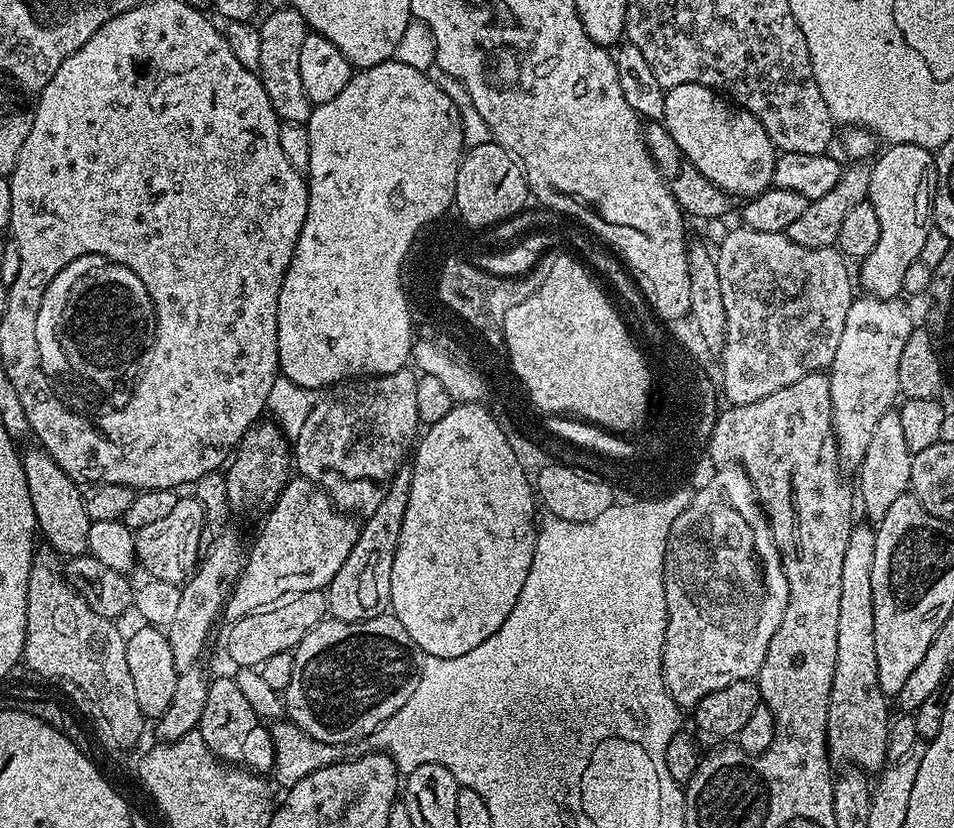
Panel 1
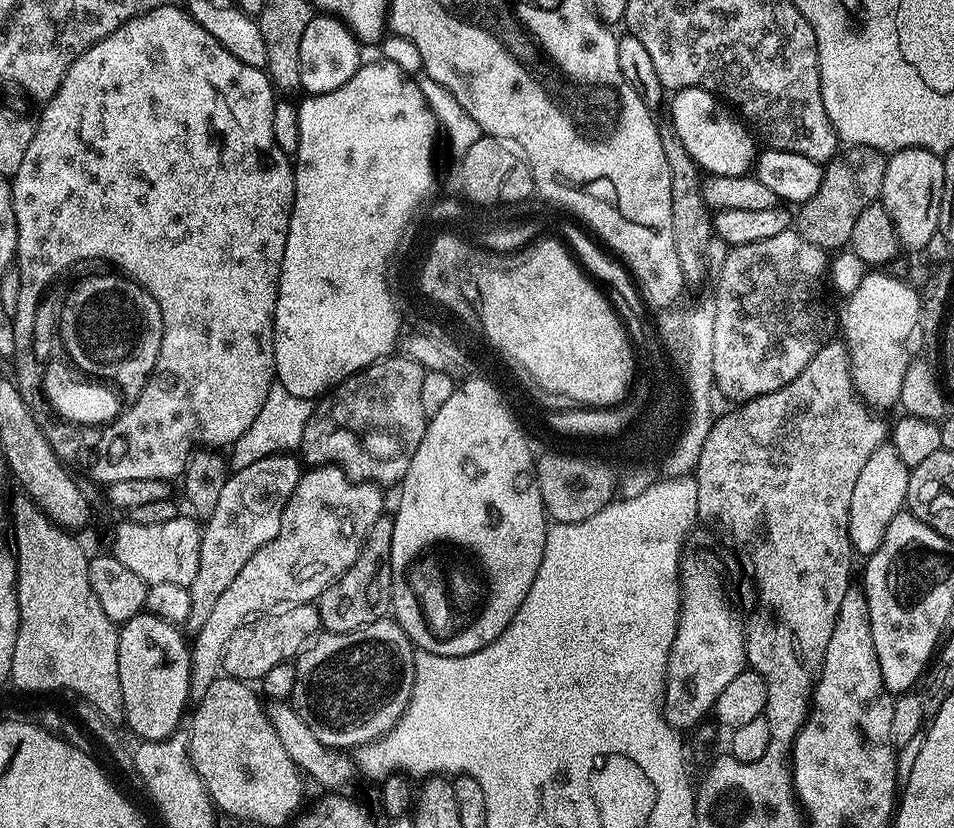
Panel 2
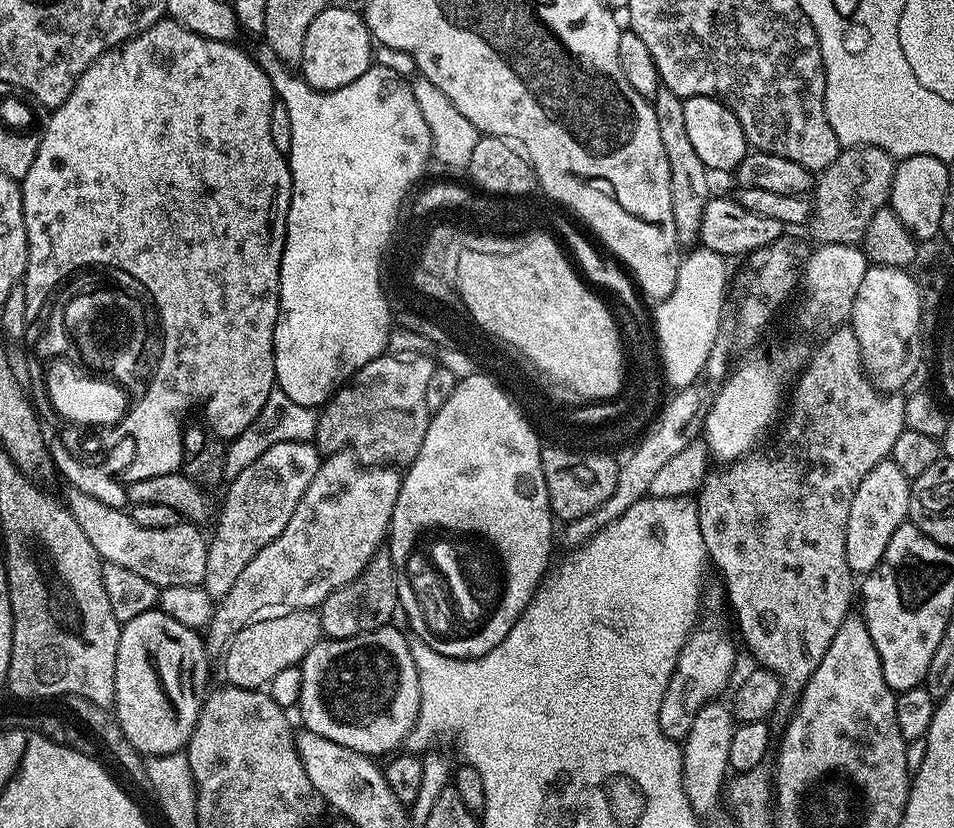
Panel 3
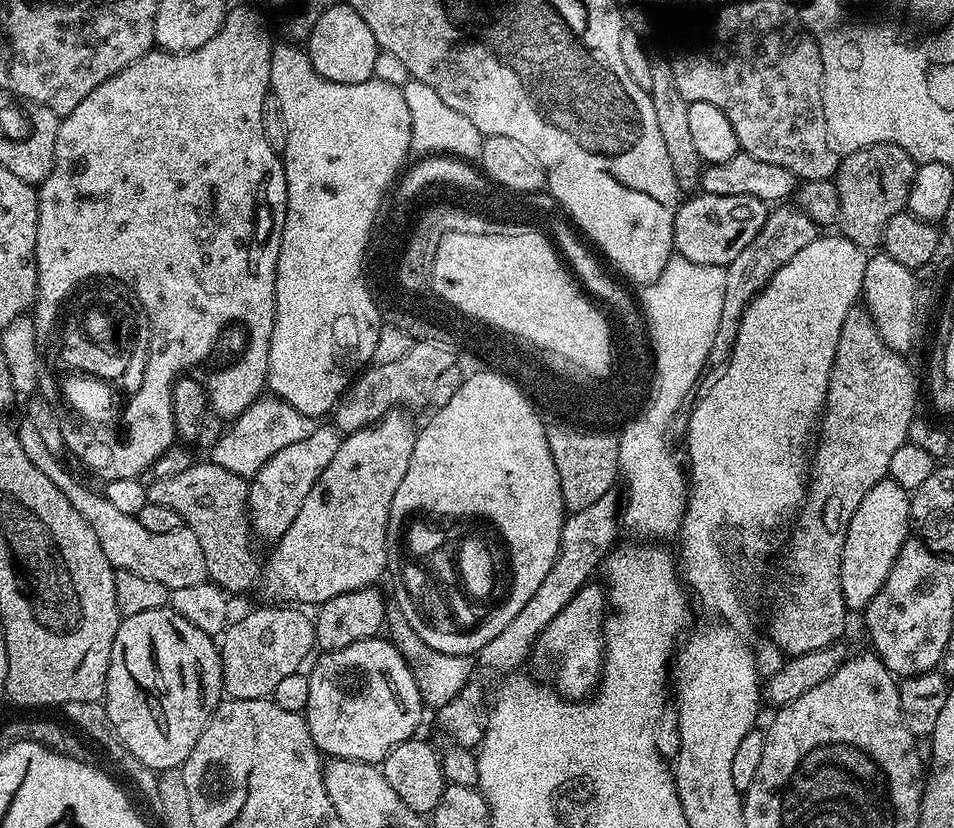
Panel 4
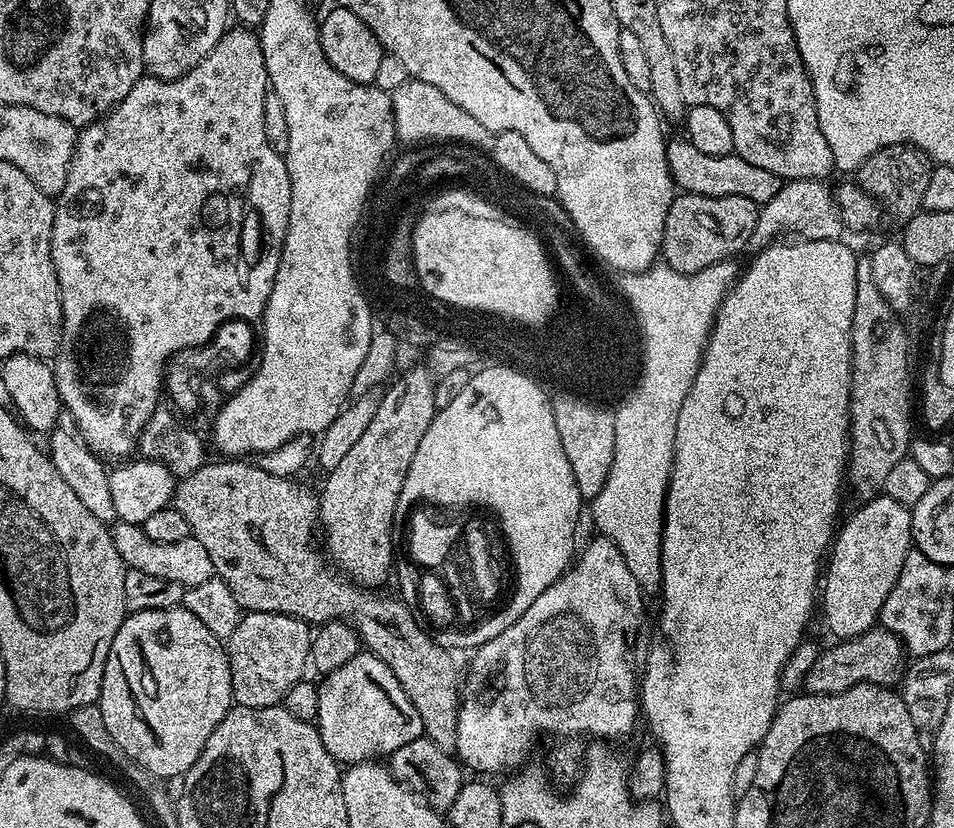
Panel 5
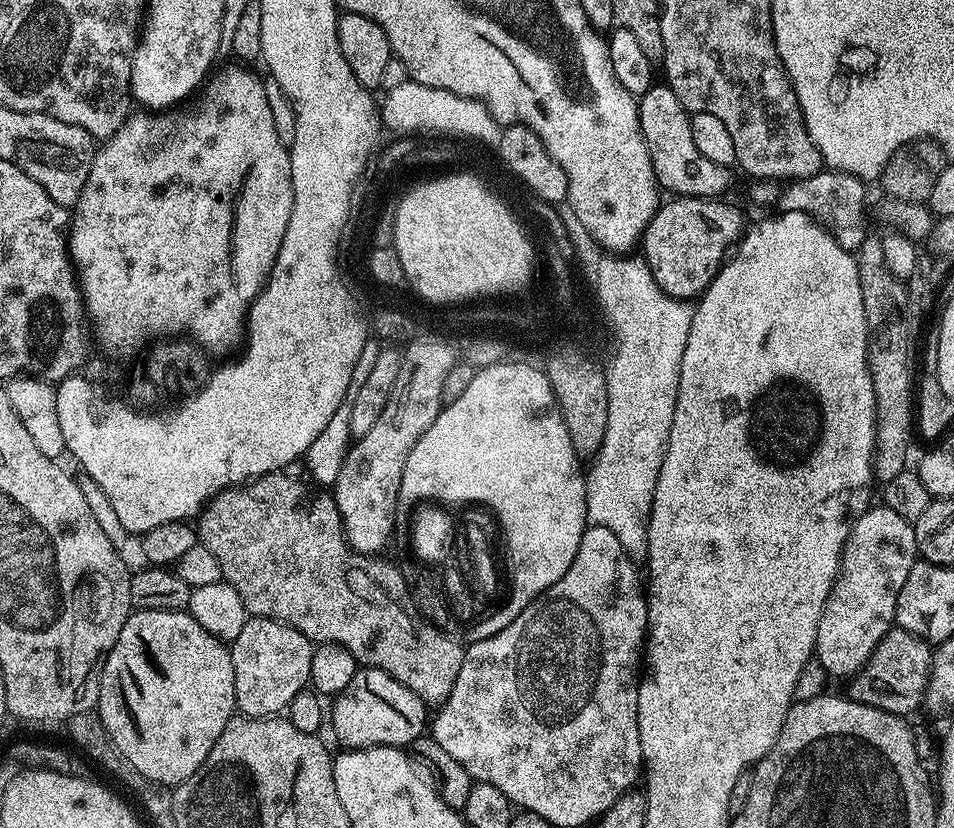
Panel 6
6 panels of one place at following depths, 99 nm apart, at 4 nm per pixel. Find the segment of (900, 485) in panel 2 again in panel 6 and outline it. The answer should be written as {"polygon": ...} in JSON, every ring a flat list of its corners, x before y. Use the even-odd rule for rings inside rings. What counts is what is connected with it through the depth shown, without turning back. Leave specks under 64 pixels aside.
{"polygon":[[872,506,854,522,840,555,840,572,826,598,826,606,822,610,822,618,816,631,814,656,822,662,829,677,849,677,868,661,870,654,876,649,876,643,893,627,898,594,902,586,906,586,906,574,910,574,917,559,916,530,913,521,902,518,902,514,894,514,894,510,883,506]]}

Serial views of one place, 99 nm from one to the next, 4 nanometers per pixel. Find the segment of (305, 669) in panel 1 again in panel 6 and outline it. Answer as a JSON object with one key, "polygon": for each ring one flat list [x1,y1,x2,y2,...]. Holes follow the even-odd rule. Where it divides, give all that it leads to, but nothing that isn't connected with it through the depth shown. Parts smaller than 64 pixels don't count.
{"polygon":[[361,667,340,695,330,704,330,728,345,749,399,748,411,746,419,736,425,735,426,705,402,682,390,678,381,668]]}

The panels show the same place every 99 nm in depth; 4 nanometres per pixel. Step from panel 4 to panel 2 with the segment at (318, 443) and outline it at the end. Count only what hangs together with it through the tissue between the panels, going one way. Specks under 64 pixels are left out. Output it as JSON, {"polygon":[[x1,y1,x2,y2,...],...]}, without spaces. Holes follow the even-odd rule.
{"polygon":[[292,454,267,456,258,462,250,462,250,466,246,466,246,470,238,470,229,475,222,494,219,495,218,506,215,507,214,514,206,520,200,534,198,574,194,574,194,582,187,587,190,594,190,612,186,628,189,633,195,634,202,626,202,622,206,622,210,610,214,610,214,602,218,602,222,590,226,590,226,586,230,586,230,582,234,582,234,577,241,572,242,566,246,566,246,562,250,562,250,558,263,544,276,537,278,526,282,522,282,510,286,506,286,502,290,502,290,494,294,494,294,486,298,486,301,475,301,461]]}

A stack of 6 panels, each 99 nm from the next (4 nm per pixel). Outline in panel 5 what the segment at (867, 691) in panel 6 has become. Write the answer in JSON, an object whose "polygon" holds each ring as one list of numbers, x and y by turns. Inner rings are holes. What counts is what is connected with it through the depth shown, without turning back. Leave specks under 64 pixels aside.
{"polygon":[[877,626,869,632,855,636,853,640,842,640,833,645,833,648,825,647,814,666,810,666,810,674,806,674,804,679,805,693,829,696,842,690,850,690,850,686,859,684,877,684,883,688,892,688,904,679,906,649,904,643,890,630]]}

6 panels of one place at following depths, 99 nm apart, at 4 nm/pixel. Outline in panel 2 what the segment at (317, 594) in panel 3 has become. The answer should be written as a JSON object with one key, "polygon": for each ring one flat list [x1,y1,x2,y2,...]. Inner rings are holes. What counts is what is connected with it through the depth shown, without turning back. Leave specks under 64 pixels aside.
{"polygon":[[312,466,301,475,290,502,282,510,278,534,253,554,250,562,242,566,234,582,222,590,214,610,194,634,190,644,189,697,199,702,206,690,219,680,224,666,226,642,249,620,267,614,281,606,311,604,331,586,350,566,364,545,370,526,385,515,381,487,349,480,342,469,335,466]]}

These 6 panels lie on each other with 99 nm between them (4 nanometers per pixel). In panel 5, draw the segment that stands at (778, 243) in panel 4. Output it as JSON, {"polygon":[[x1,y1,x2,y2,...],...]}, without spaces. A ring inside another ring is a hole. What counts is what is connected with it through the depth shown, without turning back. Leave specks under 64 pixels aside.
{"polygon":[[789,180,781,183,778,194,774,194,774,198,770,198,770,202,766,202,760,208,754,234,750,234,748,239,747,251,752,254,761,252,768,245,787,237,784,236,787,232,797,232,795,235,801,240,840,240,846,232,844,219,840,217,833,189,827,188,826,185,824,180]]}

